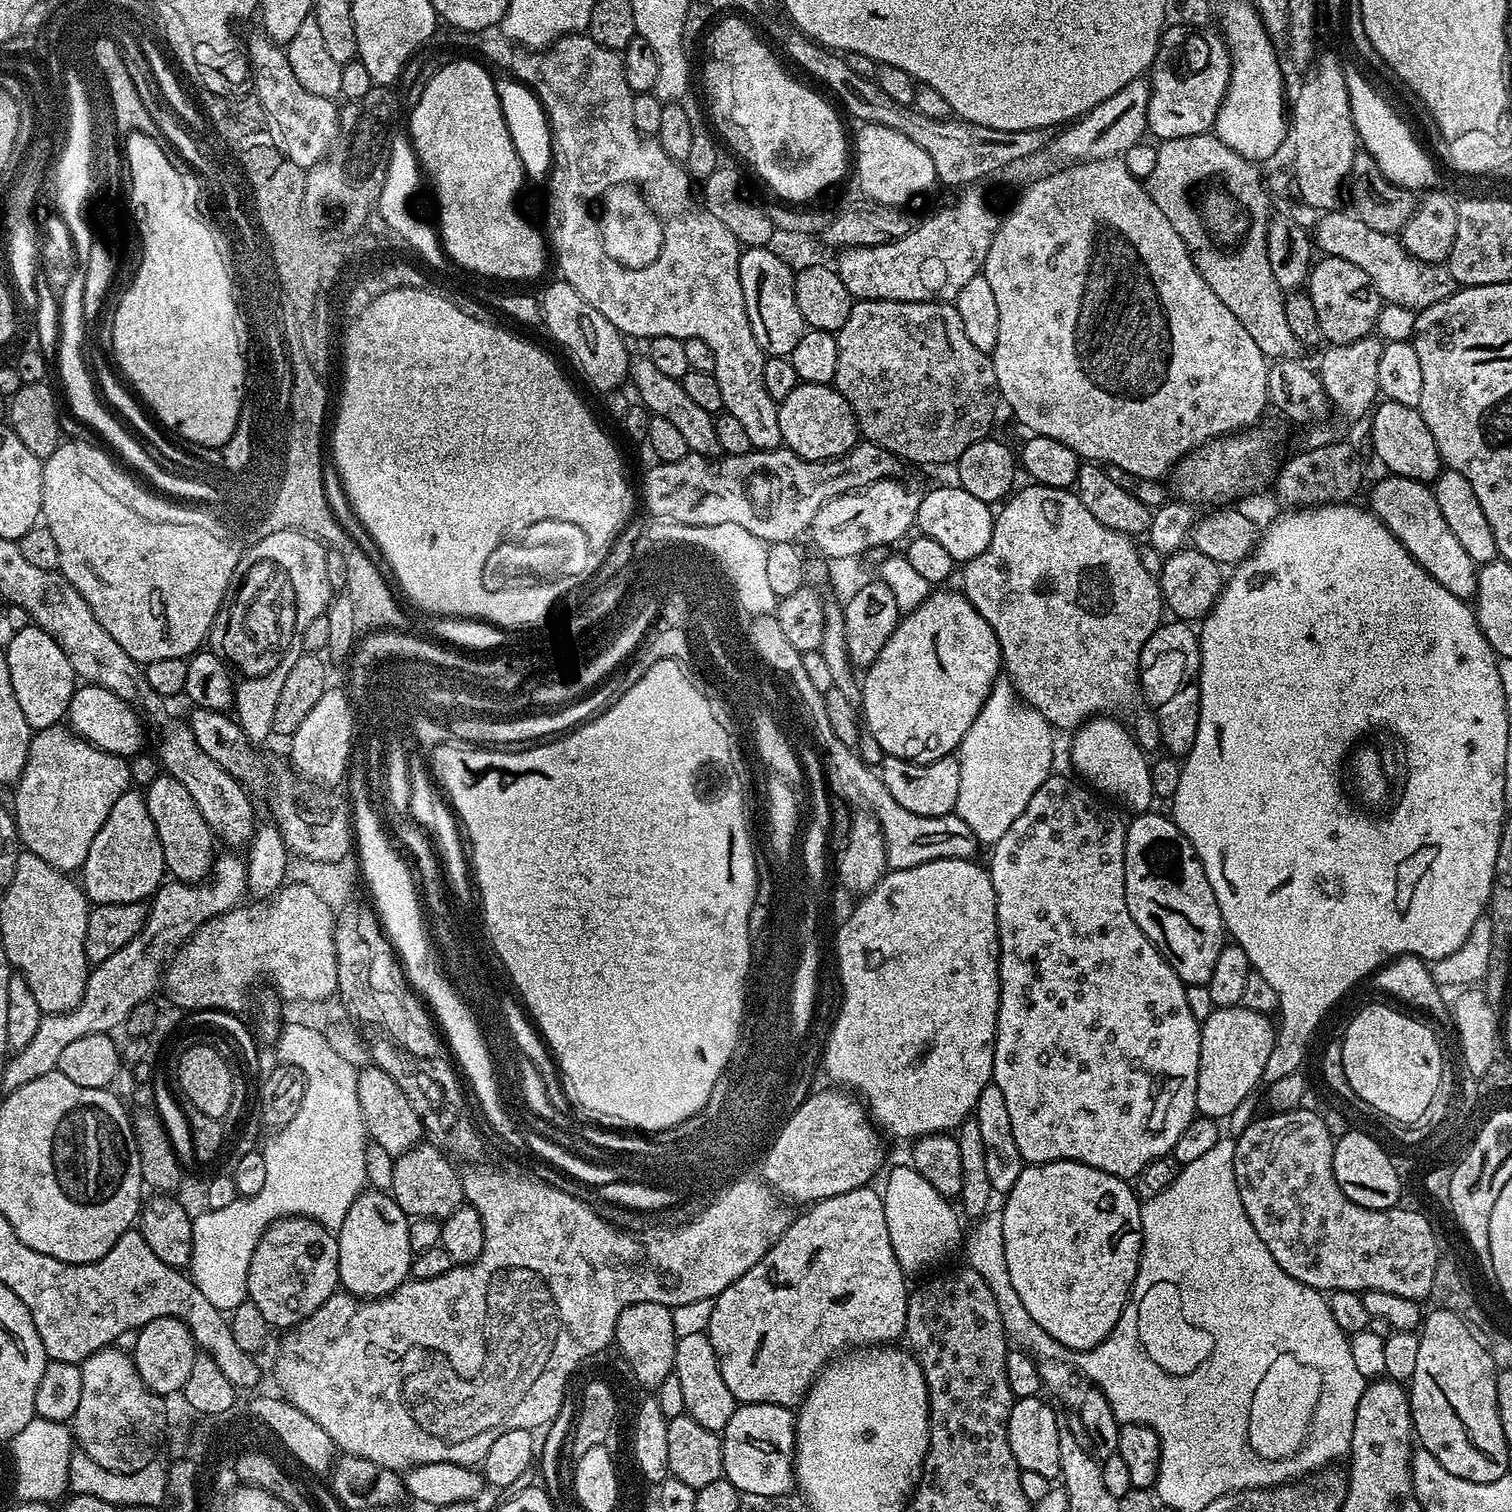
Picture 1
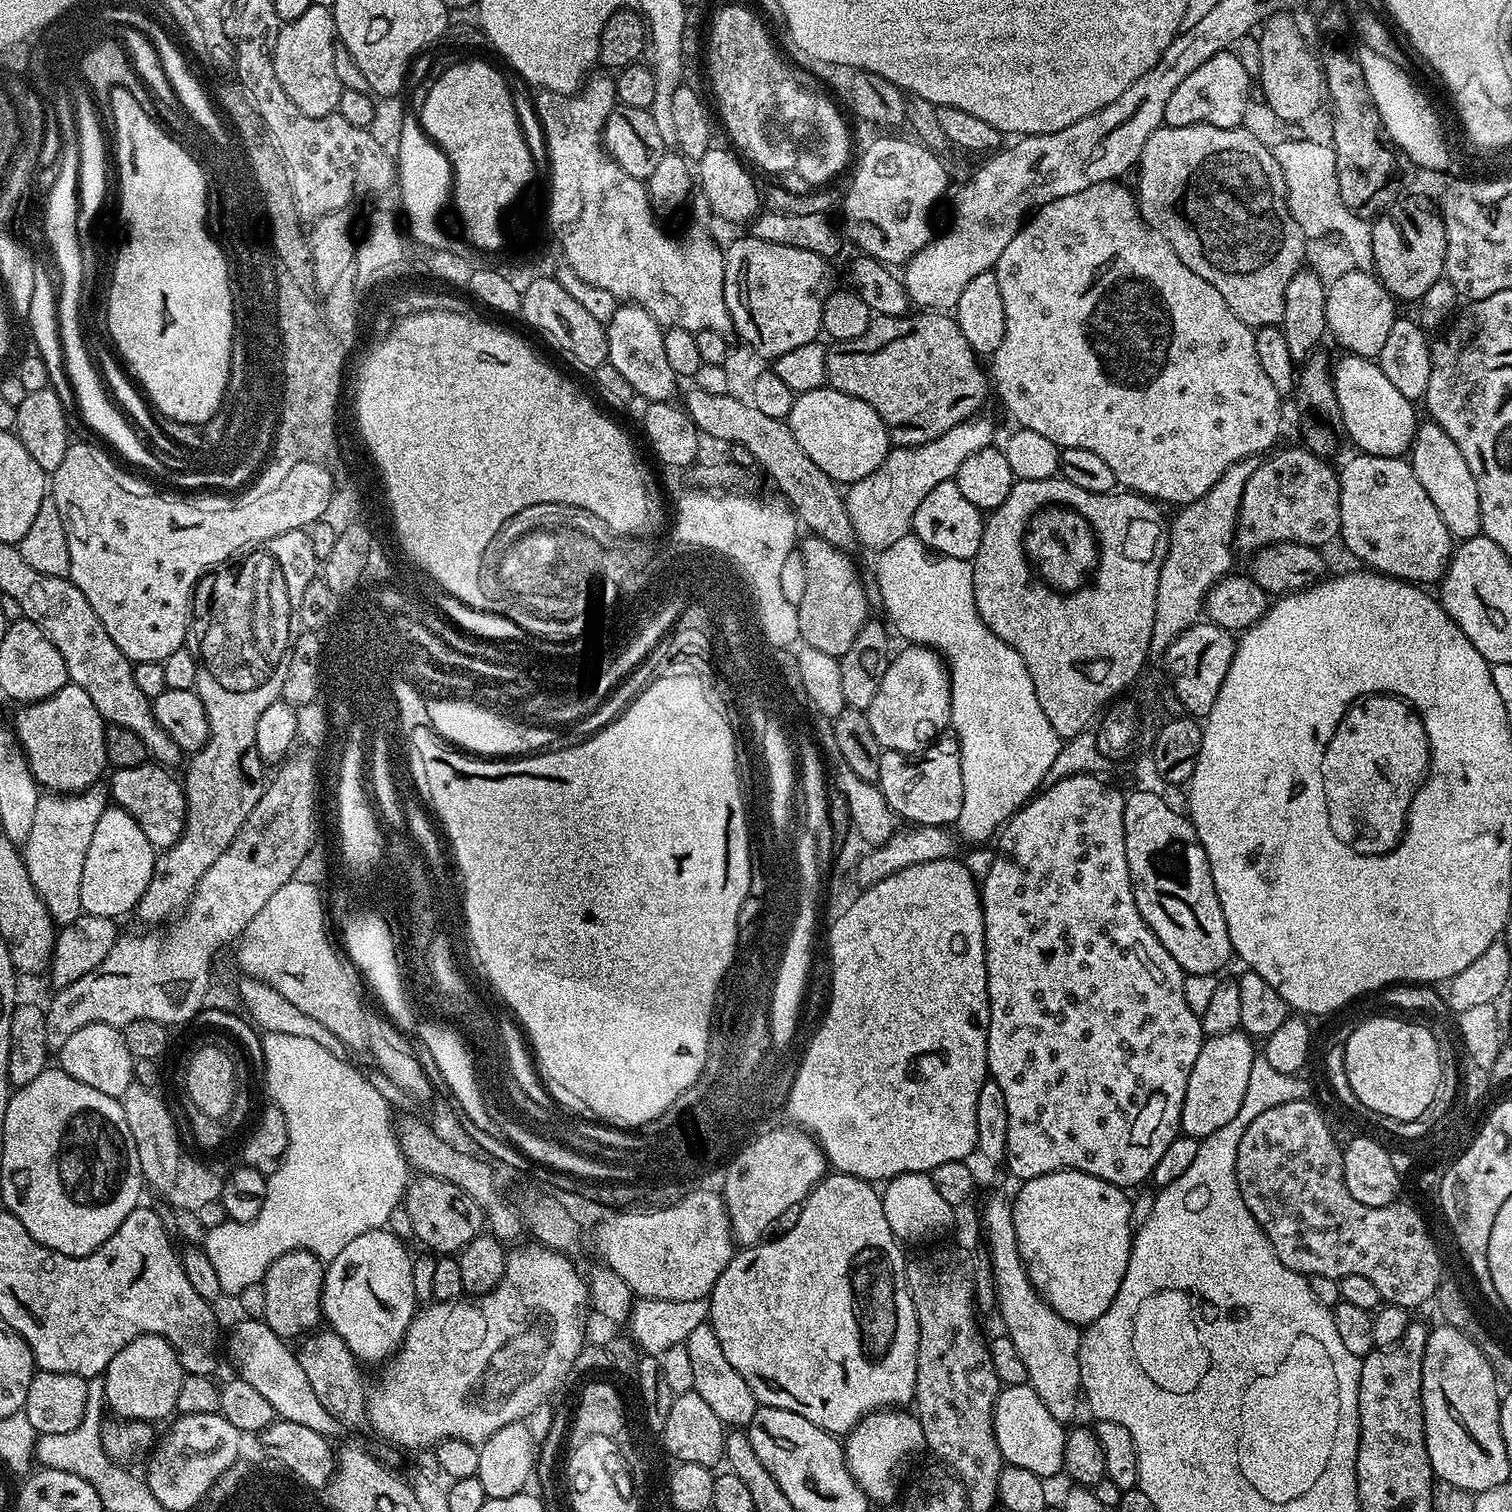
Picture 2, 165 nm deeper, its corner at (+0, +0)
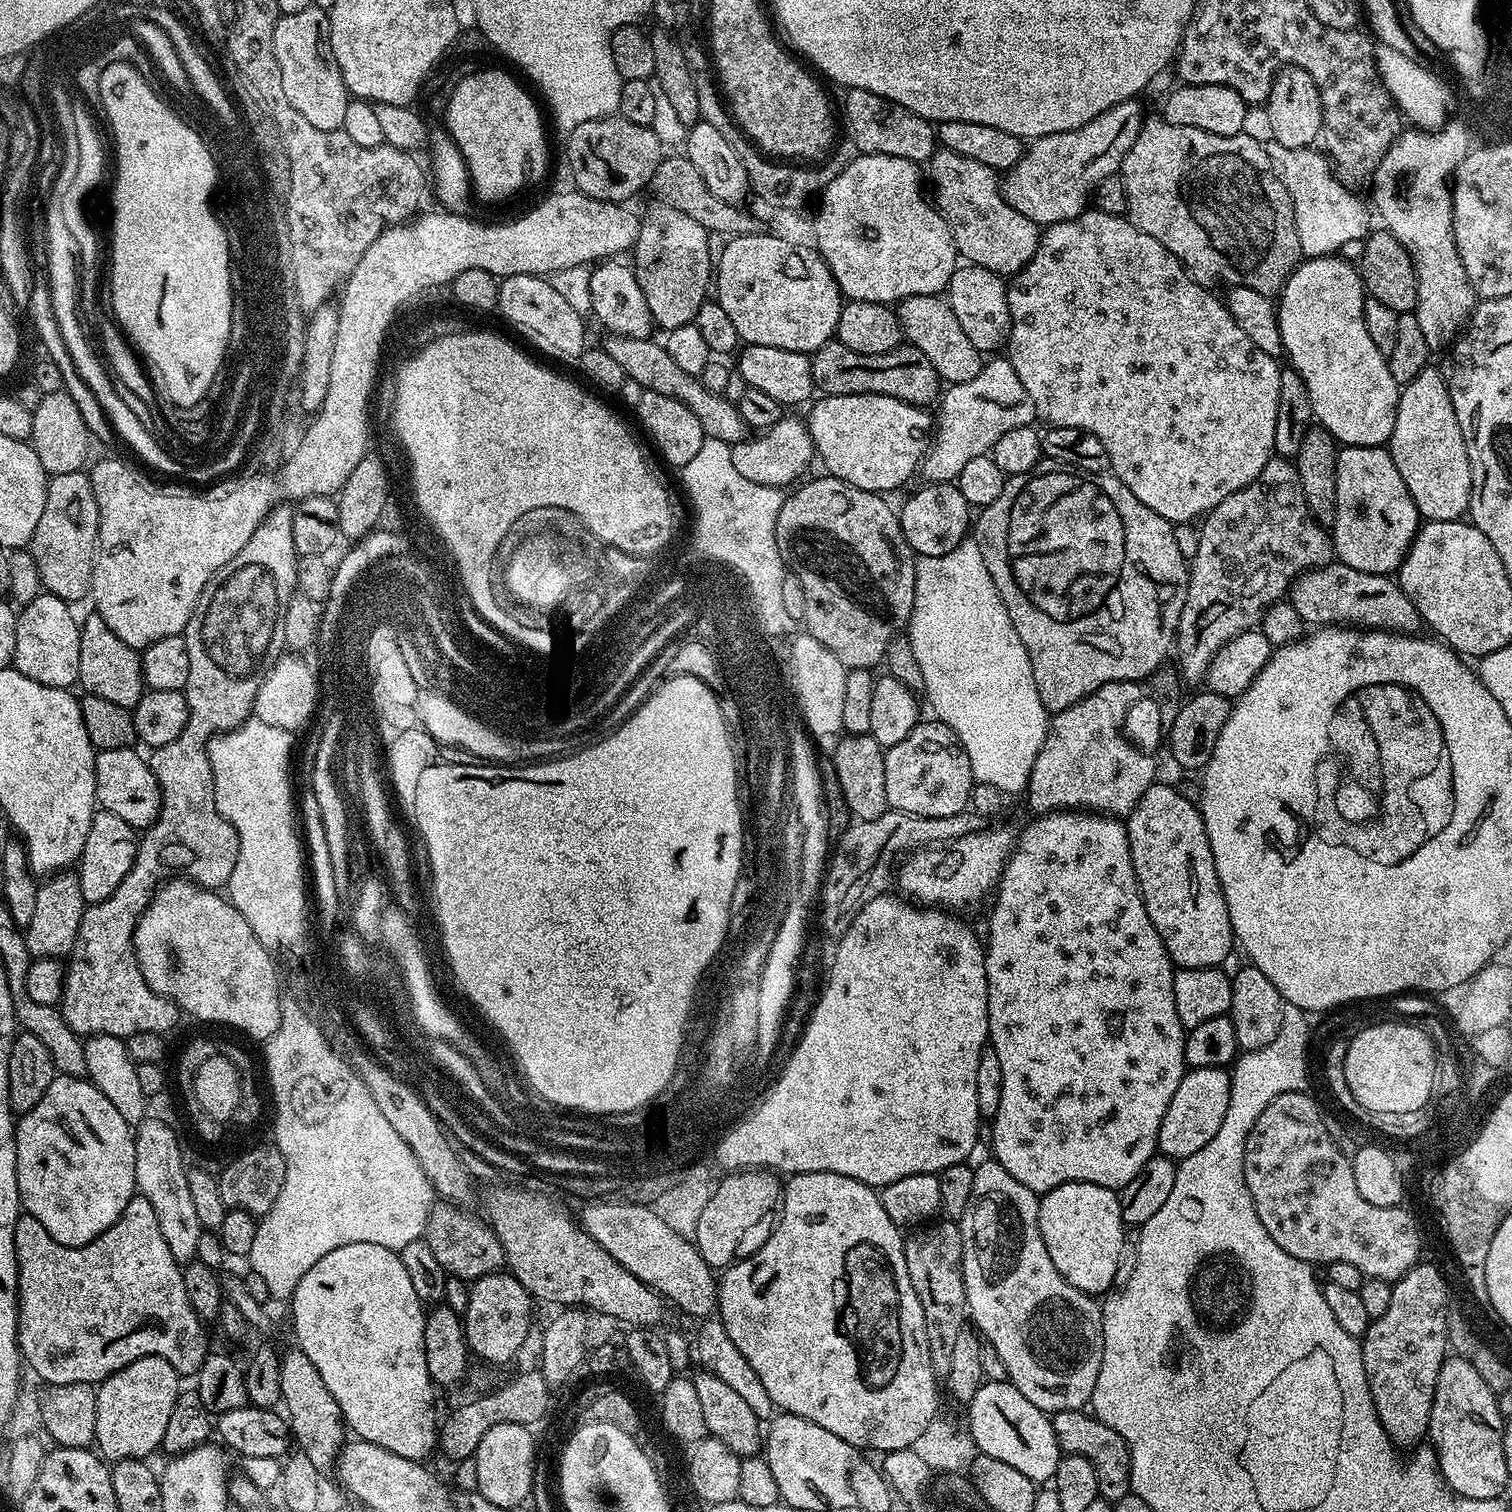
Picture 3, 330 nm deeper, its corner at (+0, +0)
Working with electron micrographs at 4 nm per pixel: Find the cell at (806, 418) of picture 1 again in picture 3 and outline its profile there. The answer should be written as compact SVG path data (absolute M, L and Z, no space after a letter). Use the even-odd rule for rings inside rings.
M882 394L821 395L819 399L807 409L806 436L815 446L816 456L824 463L823 471L827 475L842 478L842 482L850 482L850 486L858 486L858 490L881 494L889 494L895 488L902 487L915 472L917 475L924 457L928 455L930 437L934 432L933 413Z

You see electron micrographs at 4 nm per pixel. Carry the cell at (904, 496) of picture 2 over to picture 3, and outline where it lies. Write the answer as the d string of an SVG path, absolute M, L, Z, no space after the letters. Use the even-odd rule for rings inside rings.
M1006 358L989 359L981 373L975 375L970 382L951 385L939 397L939 404L940 416L938 412L934 420L935 432L930 440L928 455L922 461L922 476L923 472L925 476L923 479L930 484L947 484L955 481L956 476L962 474L962 470L973 458L989 455L994 442L998 442L1002 434L1007 434L1009 430L1018 430L1018 426L1029 426L1037 419L1036 407L1030 394L1026 394L1026 386L1022 386L1018 374L1014 372L1014 366Z

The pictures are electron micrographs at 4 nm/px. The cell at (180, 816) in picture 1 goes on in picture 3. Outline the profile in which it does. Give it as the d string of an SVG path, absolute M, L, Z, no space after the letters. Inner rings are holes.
M135 747L97 751L94 778L96 802L103 811L118 814L131 828L143 830L156 823L160 813L160 787L152 765L136 753Z

